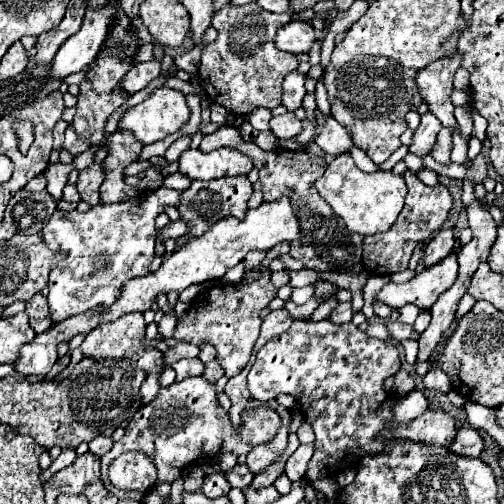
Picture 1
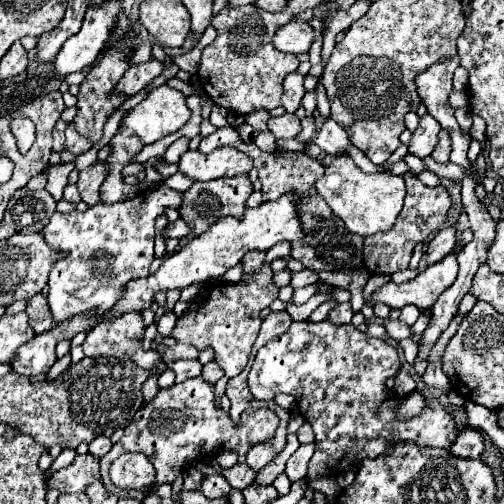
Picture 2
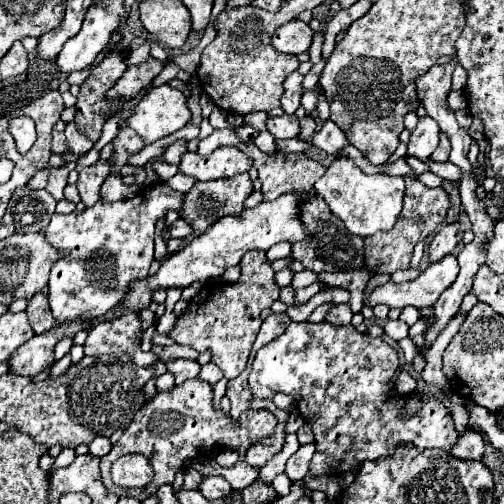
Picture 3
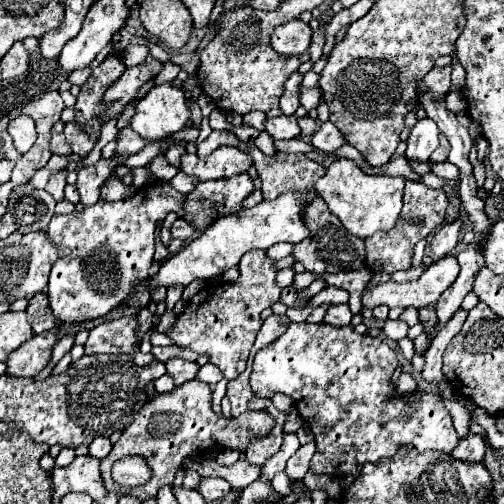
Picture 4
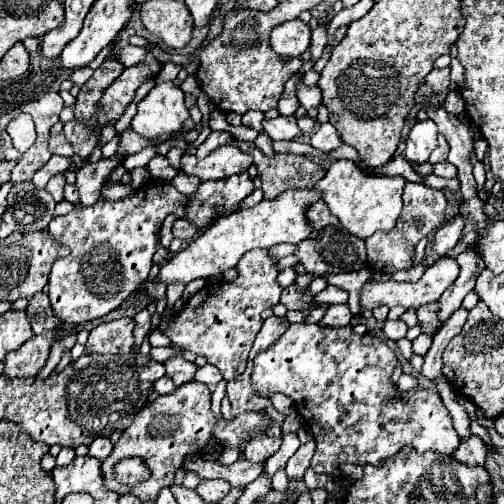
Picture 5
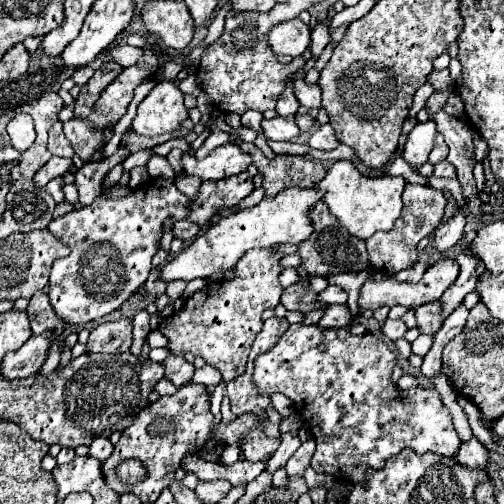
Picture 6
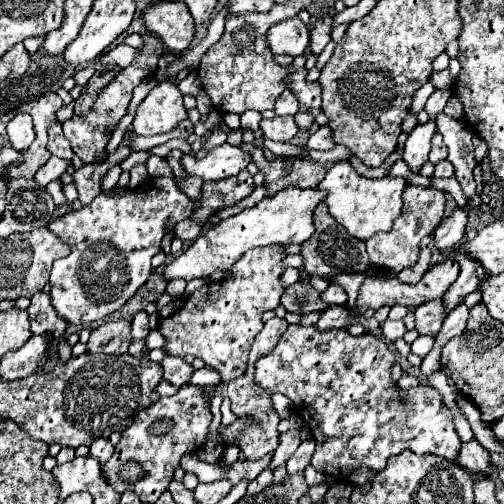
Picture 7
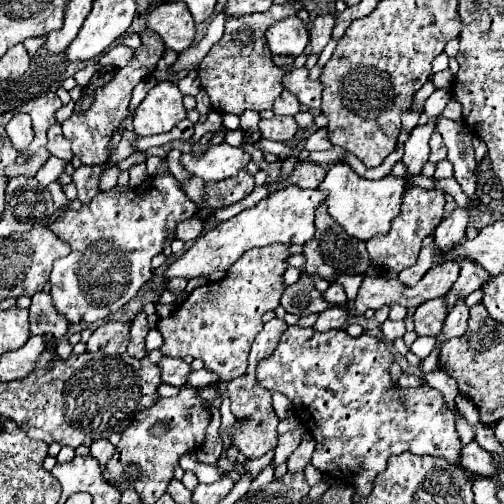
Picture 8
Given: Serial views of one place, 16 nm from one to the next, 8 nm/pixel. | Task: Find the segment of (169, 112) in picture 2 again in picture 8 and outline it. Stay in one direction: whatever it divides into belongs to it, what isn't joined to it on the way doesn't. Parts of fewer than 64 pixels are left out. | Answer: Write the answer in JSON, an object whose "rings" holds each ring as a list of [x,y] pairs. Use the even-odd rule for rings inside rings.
{"rings":[[[158,82],[136,108],[134,132],[138,136],[152,136],[170,132],[176,122],[186,118],[182,92],[174,82]]]}

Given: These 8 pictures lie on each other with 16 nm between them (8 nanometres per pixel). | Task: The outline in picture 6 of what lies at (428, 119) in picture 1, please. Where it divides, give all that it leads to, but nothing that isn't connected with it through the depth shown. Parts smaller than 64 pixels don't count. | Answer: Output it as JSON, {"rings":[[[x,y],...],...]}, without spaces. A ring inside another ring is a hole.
{"rings":[[[428,120],[424,124],[418,122],[414,126],[414,130],[408,134],[402,158],[410,164],[410,168],[414,172],[418,172],[418,168],[424,162],[428,162],[428,154],[434,146],[434,136],[436,136],[436,124],[432,120]]]}

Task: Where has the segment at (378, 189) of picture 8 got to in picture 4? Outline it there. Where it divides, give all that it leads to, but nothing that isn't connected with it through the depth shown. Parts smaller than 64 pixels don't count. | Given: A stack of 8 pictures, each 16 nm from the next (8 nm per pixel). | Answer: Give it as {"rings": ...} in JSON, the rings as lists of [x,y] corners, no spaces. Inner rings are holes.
{"rings":[[[346,158],[334,160],[314,188],[320,192],[330,212],[340,218],[344,228],[358,238],[368,238],[378,230],[392,230],[402,210],[404,178],[364,174],[352,160]]]}

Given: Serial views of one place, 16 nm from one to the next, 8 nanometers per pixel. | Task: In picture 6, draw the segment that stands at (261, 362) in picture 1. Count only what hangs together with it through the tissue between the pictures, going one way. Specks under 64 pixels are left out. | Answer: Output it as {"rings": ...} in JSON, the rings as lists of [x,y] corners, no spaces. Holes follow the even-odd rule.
{"rings":[[[290,324],[278,344],[264,356],[258,356],[254,384],[266,394],[282,392],[292,400],[304,426],[310,428],[316,440],[316,452],[312,456],[312,468],[316,472],[360,484],[366,480],[368,468],[384,468],[386,460],[404,448],[412,448],[416,454],[434,452],[454,458],[456,448],[462,444],[454,430],[450,410],[442,404],[442,398],[434,388],[416,386],[412,390],[398,390],[390,378],[396,363],[394,352],[374,334],[354,336],[348,328],[320,330],[318,326]]]}

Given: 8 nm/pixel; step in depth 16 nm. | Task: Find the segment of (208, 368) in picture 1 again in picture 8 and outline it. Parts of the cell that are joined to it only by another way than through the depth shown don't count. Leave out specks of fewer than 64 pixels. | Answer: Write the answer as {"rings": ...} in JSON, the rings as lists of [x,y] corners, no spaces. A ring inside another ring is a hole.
{"rings":[[[206,368],[198,370],[198,372],[190,372],[188,374],[188,380],[186,380],[186,386],[194,386],[194,388],[202,388],[202,386],[208,386],[208,384],[214,384],[218,382],[218,376],[208,372]]]}

